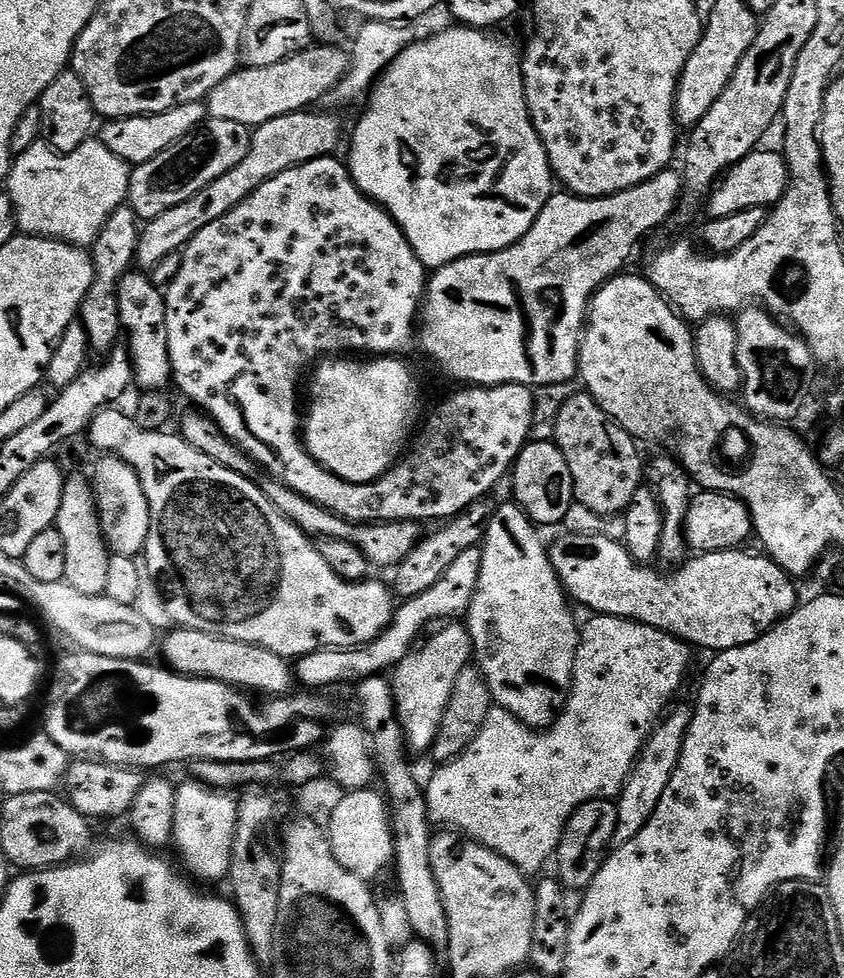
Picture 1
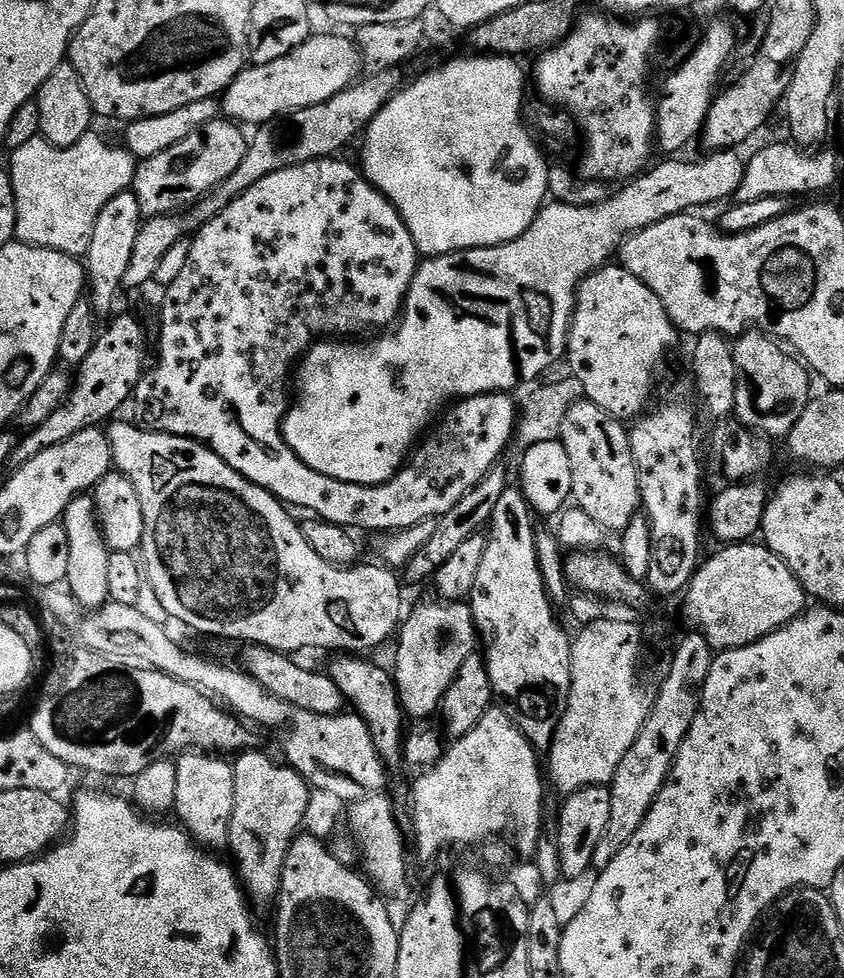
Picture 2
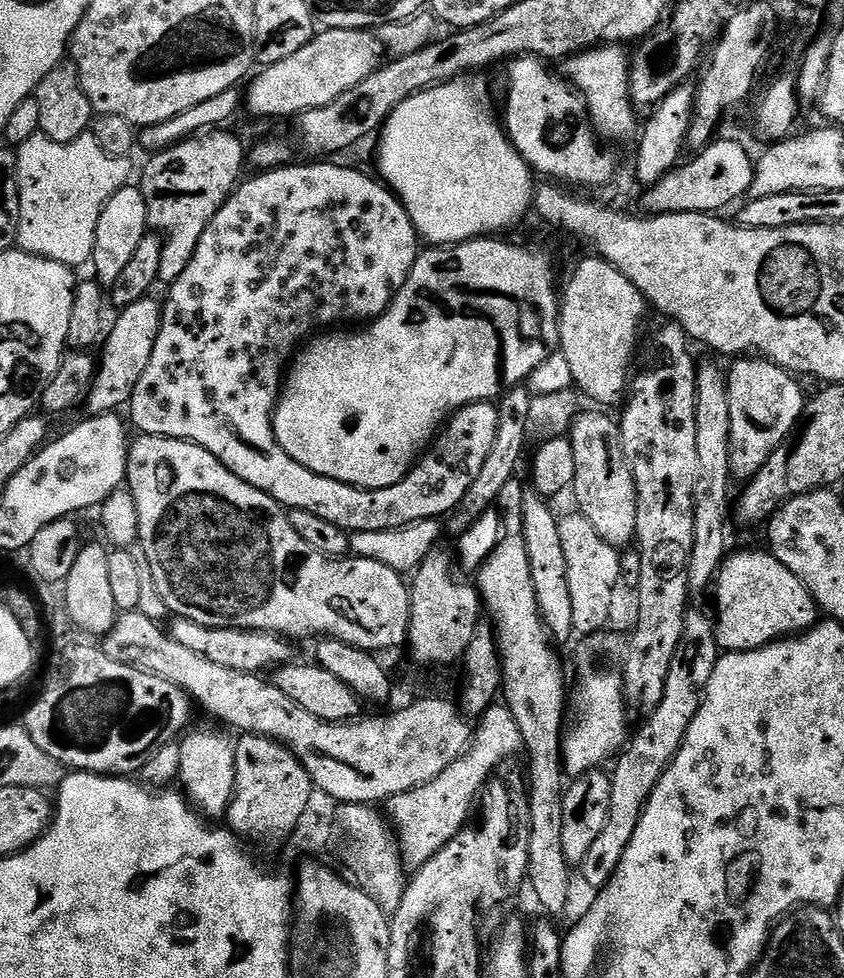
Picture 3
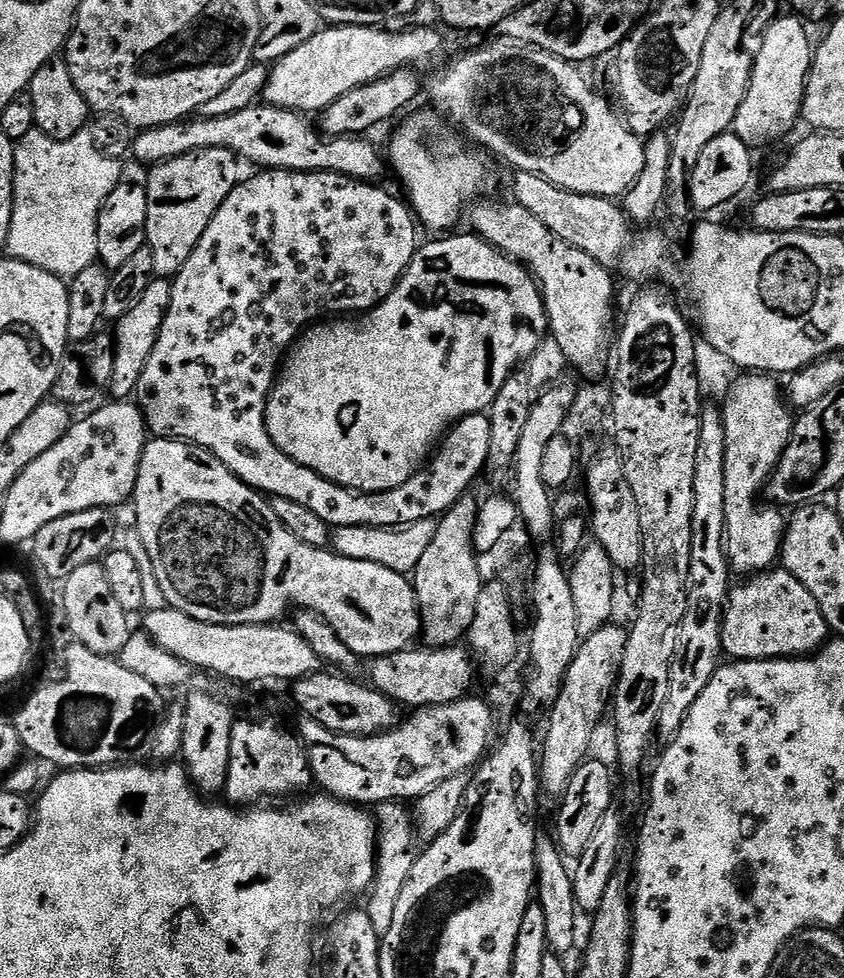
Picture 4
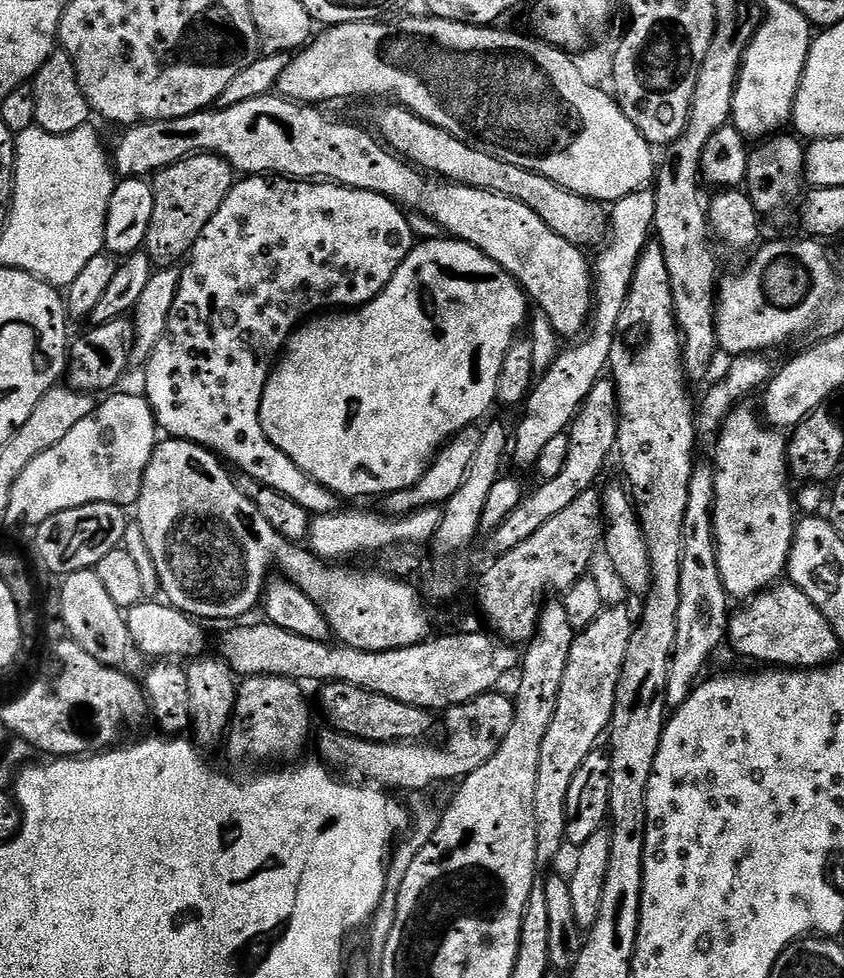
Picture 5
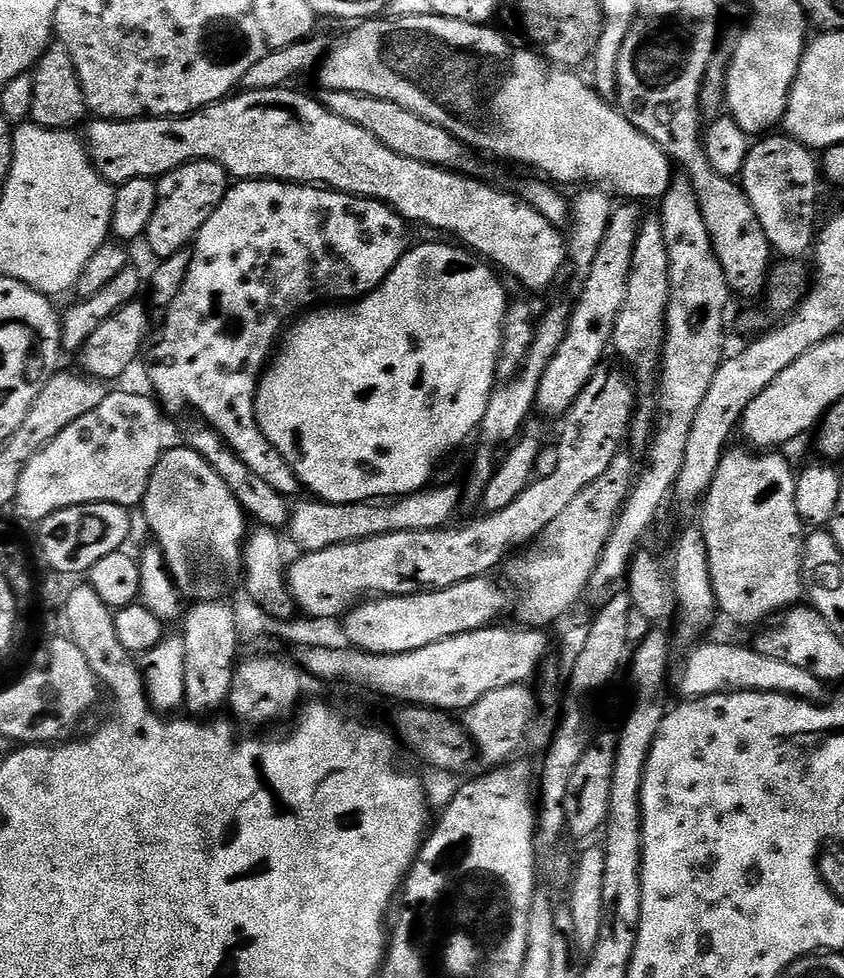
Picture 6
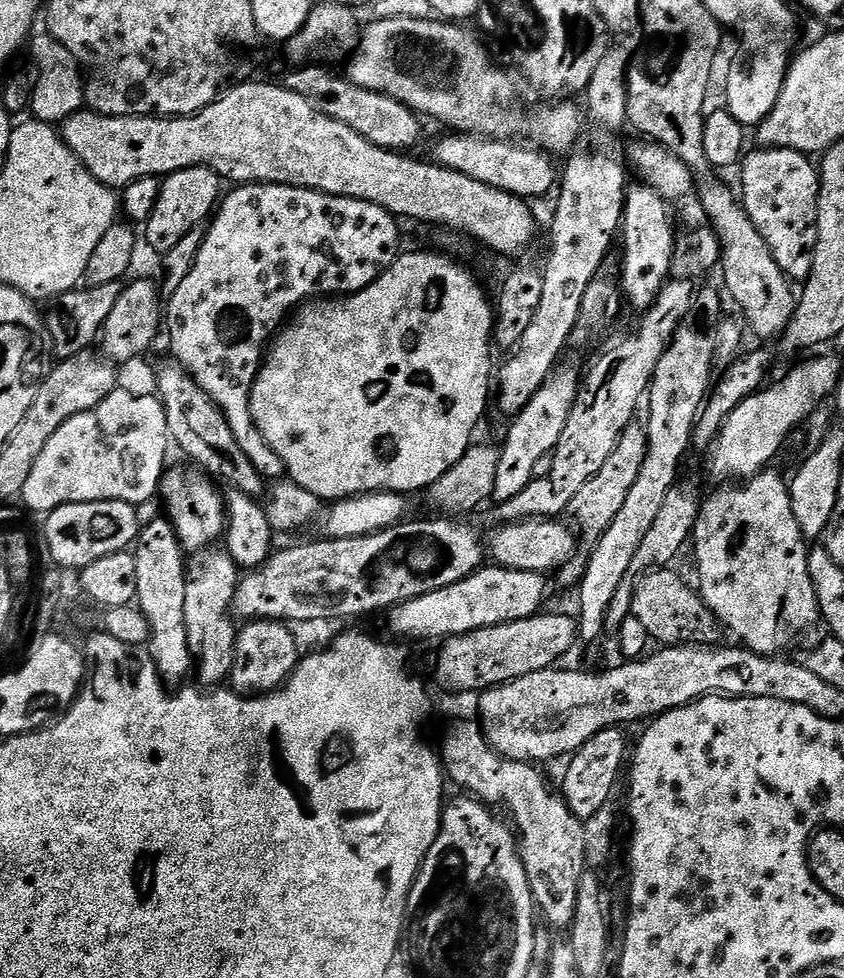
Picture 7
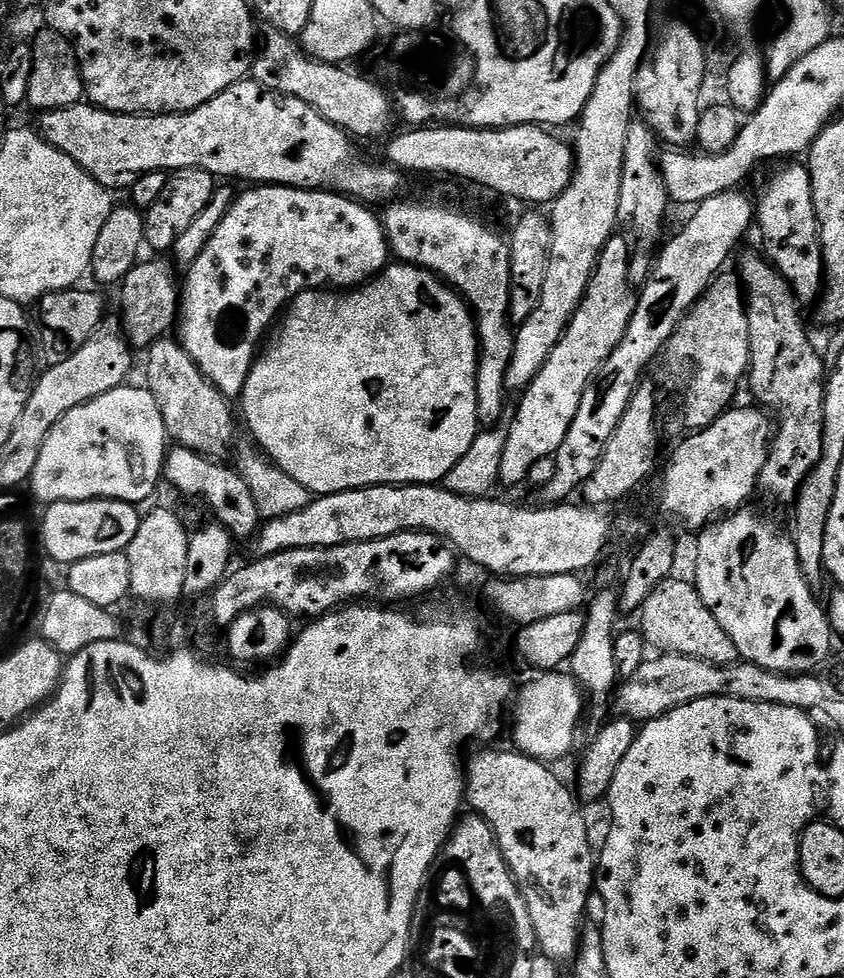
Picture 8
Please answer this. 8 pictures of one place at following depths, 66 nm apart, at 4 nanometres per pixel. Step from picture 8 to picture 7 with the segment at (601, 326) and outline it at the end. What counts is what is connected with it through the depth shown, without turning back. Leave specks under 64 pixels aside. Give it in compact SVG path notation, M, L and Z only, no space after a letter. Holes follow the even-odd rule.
M557 367L548 380L540 387L538 394L530 398L528 405L518 415L511 417L508 437L499 445L500 457L494 474L494 490L492 500L503 502L510 498L518 498L526 486L537 475L538 465L542 458L551 456L558 446L558 438L562 438L562 429L566 426L566 418L574 406L576 396L582 383L581 373L572 368Z

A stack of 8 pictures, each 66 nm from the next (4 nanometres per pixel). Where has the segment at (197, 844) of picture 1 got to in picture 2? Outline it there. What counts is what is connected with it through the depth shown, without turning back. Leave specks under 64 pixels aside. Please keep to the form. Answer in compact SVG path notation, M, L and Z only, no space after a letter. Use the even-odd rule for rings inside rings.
M189 750L175 761L178 770L178 794L174 816L185 832L197 844L208 850L228 848L230 818L234 814L234 774L235 767L227 759L216 754L205 754L199 750Z

